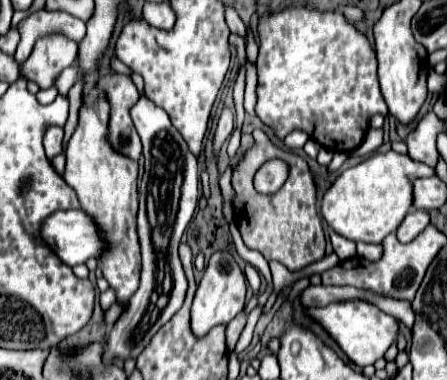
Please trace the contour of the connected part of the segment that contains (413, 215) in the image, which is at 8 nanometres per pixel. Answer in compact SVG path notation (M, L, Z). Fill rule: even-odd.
M411 210L405 220L401 222L401 226L397 228L397 240L407 244L411 242L413 238L417 238L425 226L429 224L429 214L427 212L421 212L421 210Z

